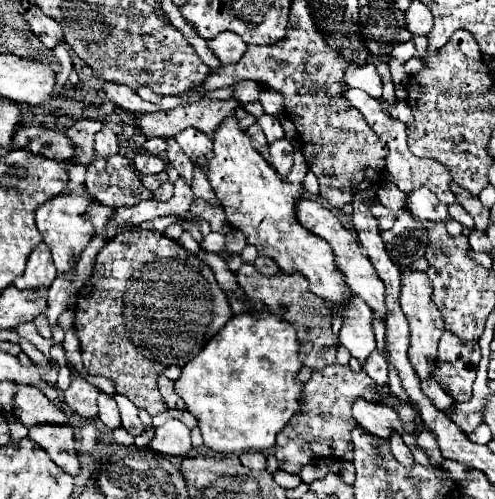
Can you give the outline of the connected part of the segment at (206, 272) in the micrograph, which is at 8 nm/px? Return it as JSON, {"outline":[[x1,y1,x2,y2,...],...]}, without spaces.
{"outline":[[154,231,134,233,134,237,136,239,114,237,98,253,94,271,86,287,78,293,74,327,82,343,82,361,87,372,110,377,117,393,126,395,138,409,144,409,154,417,166,409,156,385,156,377,164,365,186,365,186,361,190,361,190,357,194,357,228,323,232,311,212,269,202,265,198,257,190,255,178,241]]}

